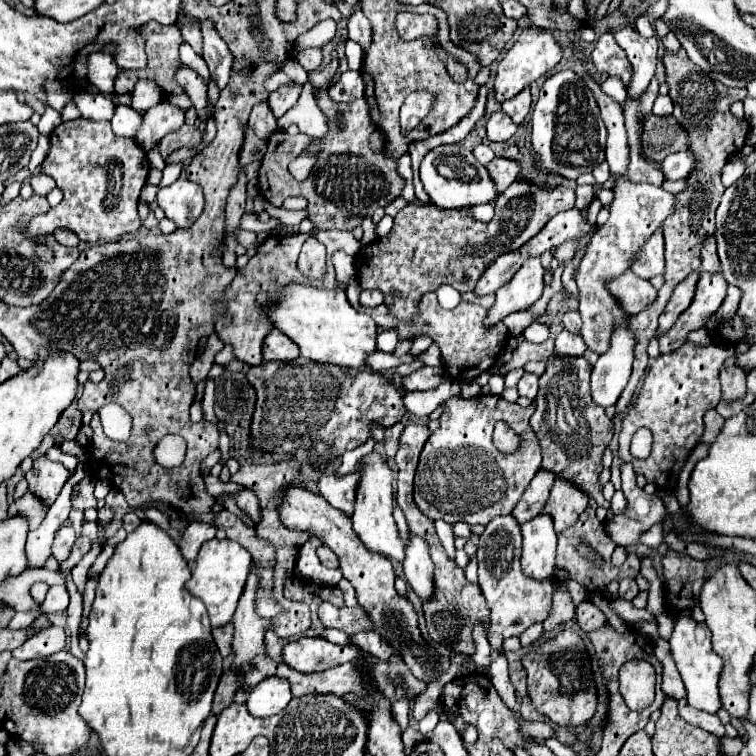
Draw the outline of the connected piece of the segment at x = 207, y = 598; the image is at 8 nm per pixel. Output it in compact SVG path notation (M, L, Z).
M213 538L201 546L195 568L193 568L193 576L187 582L187 588L193 596L201 598L203 604L207 606L211 626L225 626L227 622L231 622L237 600L243 592L245 578L249 574L249 566L251 566L251 554L235 540Z

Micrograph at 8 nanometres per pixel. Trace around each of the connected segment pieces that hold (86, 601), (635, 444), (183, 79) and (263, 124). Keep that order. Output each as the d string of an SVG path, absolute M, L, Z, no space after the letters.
M89 580L87 582L87 588L85 588L85 596L83 596L83 622L81 622L81 628L87 628L87 614L91 610L91 600L95 598L95 586L97 586L97 580Z
M639 428L633 436L630 450L631 453L639 459L648 458L652 447L652 433L647 428Z
M181 64L181 68L179 68L179 74L177 74L177 82L185 88L185 92L189 94L189 98L191 98L191 102L193 102L193 106L197 108L197 114L199 114L199 118L207 118L207 84L205 84L205 80L195 72L195 70L191 70L189 66L185 66L185 64Z
M267 100L259 102L259 106L253 106L251 116L249 116L249 126L259 138L269 138L271 132L277 128L277 118L271 114L271 108L267 106Z

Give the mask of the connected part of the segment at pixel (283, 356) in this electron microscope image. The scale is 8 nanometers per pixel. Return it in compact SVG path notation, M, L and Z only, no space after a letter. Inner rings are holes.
M271 330L263 344L263 358L265 360L295 360L299 358L299 346L291 342L281 330Z

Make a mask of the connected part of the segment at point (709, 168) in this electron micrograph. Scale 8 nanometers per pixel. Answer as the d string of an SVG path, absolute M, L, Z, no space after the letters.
M679 48L675 54L665 52L663 66L665 66L665 76L667 76L667 84L669 84L669 96L675 104L673 116L687 130L687 136L691 138L689 152L695 154L695 168L685 178L685 190L675 194L673 214L669 214L661 226L663 236L665 236L665 262L667 262L667 268L663 274L665 284L659 288L659 296L657 296L655 304L651 304L643 312L631 316L631 320L629 320L629 330L635 336L635 350L633 350L635 360L633 360L633 372L631 372L629 384L625 386L621 398L615 404L617 414L621 414L629 406L633 392L637 388L637 382L645 374L645 368L649 364L647 342L651 336L657 334L657 318L663 312L667 300L671 298L671 290L675 290L675 286L679 282L683 282L683 278L687 278L687 274L701 270L699 248L701 248L701 242L705 240L705 236L715 232L715 208L719 206L719 200L725 190L725 186L721 182L721 170L727 164L727 160L731 158L731 154L741 152L741 148L745 146L747 134L749 134L749 124L733 118L729 112L729 106L735 100L743 100L747 96L747 88L727 88L721 82L715 82L709 74L703 74L703 70L699 70L687 58L683 48Z

